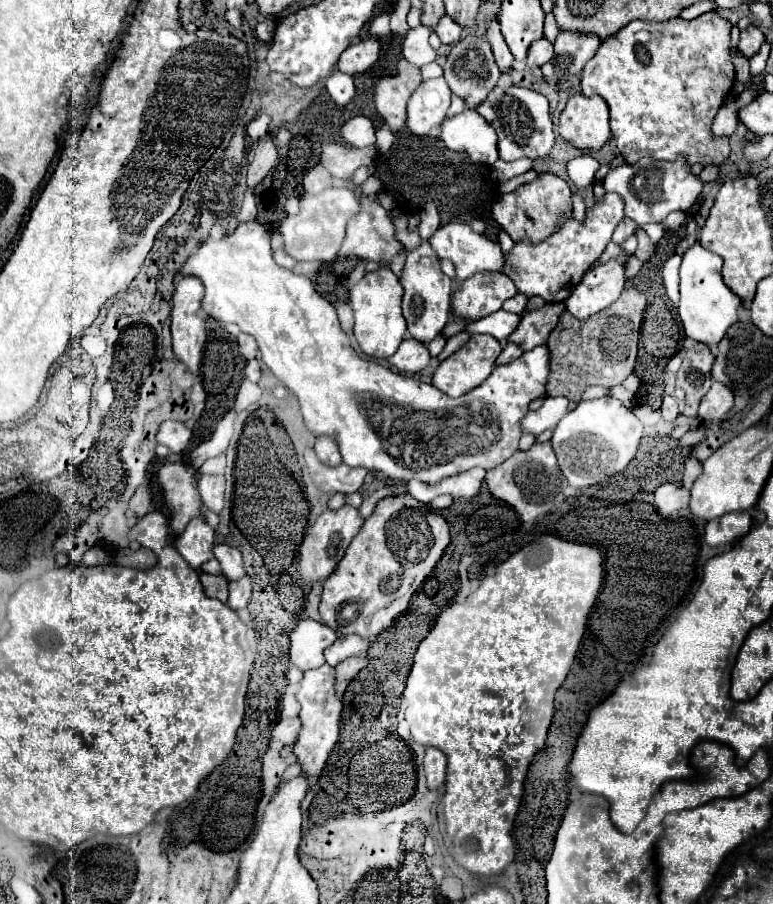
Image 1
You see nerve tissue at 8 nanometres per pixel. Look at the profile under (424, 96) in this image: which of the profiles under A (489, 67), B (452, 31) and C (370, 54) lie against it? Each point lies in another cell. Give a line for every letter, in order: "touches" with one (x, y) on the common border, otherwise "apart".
A: touches (447, 84)
B: apart
C: apart

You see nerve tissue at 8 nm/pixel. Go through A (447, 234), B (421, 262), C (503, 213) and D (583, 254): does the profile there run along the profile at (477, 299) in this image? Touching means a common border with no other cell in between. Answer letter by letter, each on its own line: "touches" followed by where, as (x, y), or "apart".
A: touches (477, 272)
B: touches (450, 302)
C: apart
D: touches (510, 280)

